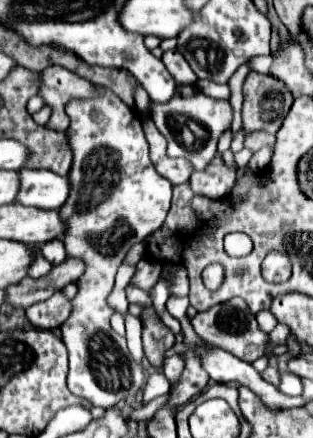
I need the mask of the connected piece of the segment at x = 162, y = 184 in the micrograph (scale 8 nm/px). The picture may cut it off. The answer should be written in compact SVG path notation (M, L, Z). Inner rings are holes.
M96 86L94 98L76 98L66 104L66 114L70 116L70 126L66 130L68 144L72 148L72 168L68 172L68 180L72 184L72 194L64 208L60 208L60 216L68 224L68 232L64 232L64 246L68 256L82 258L86 262L84 276L76 280L78 294L72 298L72 316L62 324L62 340L70 354L70 372L68 372L68 388L76 396L88 398L94 406L112 408L126 396L134 396L146 382L142 364L136 364L130 358L126 338L116 334L110 326L112 308L106 304L106 298L114 286L114 276L118 266L122 264L126 252L142 242L148 234L156 232L170 210L172 184L162 178L148 156L148 142L142 132L142 124L134 118L134 112L108 88Z

